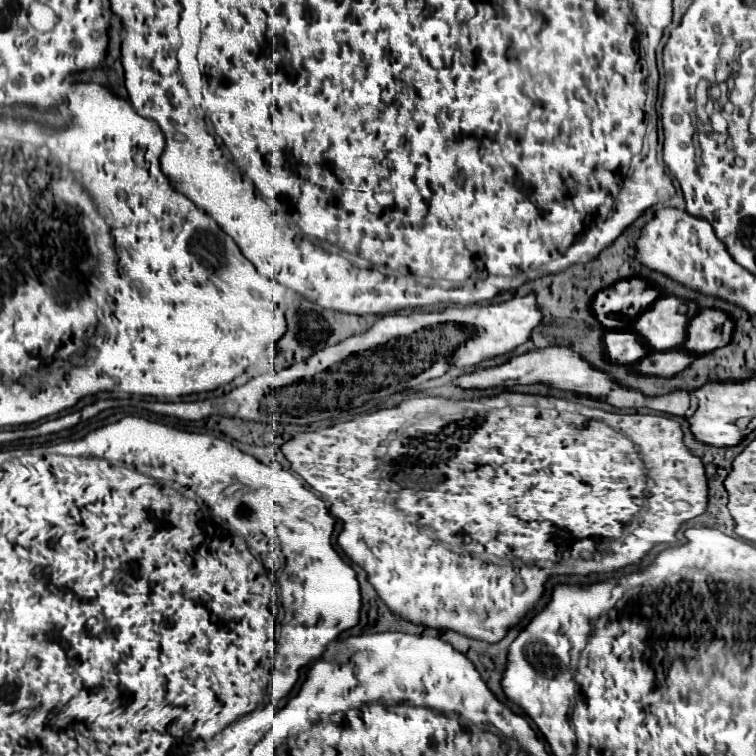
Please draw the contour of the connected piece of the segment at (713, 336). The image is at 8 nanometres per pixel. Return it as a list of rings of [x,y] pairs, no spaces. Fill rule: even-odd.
[[[700,310],[686,328],[686,340],[680,344],[692,356],[726,346],[732,338],[734,324],[722,310]]]

